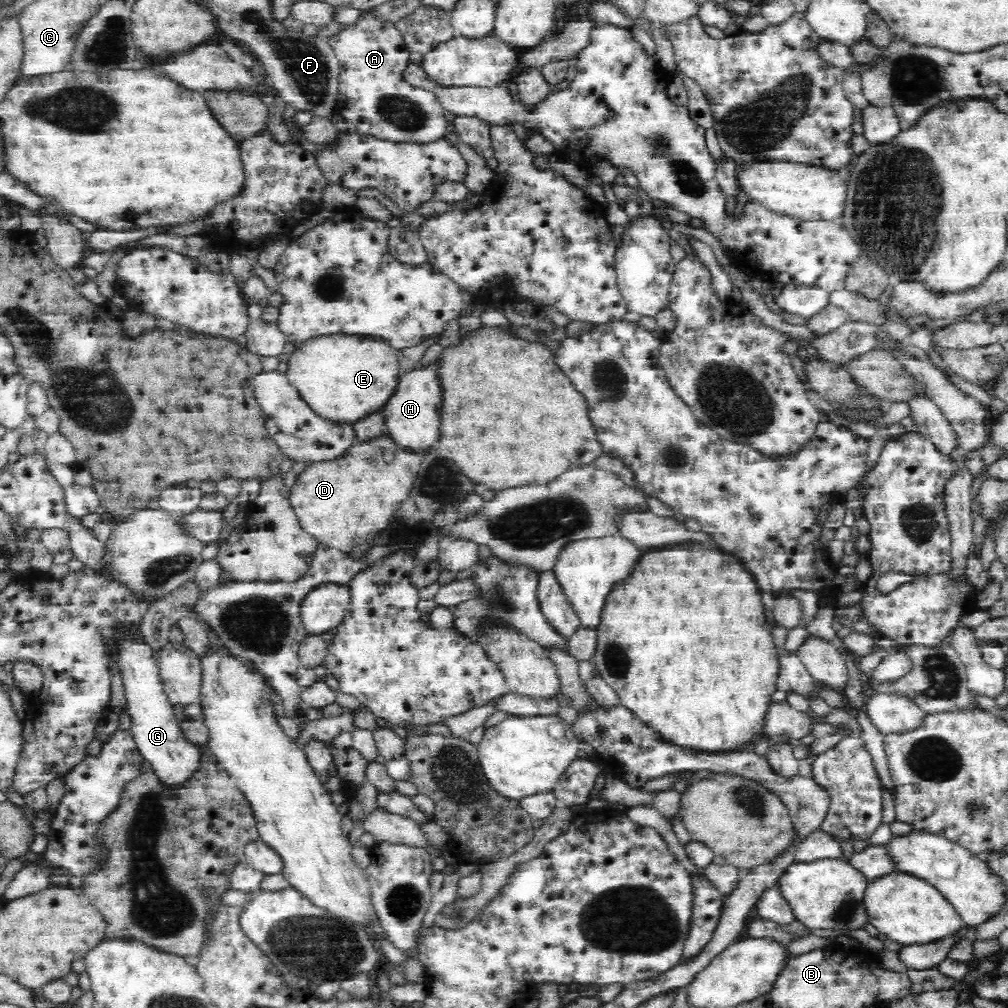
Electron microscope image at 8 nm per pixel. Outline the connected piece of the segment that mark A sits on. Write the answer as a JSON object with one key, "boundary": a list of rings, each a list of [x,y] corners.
{"boundary":[[[374,7],[366,8],[360,10],[360,16],[354,24],[348,24],[344,26],[344,29],[340,32],[334,33],[333,36],[327,38],[328,44],[333,48],[335,55],[338,57],[340,63],[340,72],[339,72],[339,84],[338,84],[338,94],[337,94],[337,103],[335,106],[336,118],[343,119],[347,124],[348,133],[360,133],[366,135],[372,135],[380,140],[391,140],[392,142],[397,143],[428,143],[440,138],[445,138],[448,134],[446,128],[448,128],[448,121],[444,119],[443,113],[445,110],[442,108],[438,97],[435,93],[430,92],[428,89],[420,88],[418,85],[412,84],[406,79],[407,66],[412,62],[410,60],[411,48],[408,48],[406,36],[399,31],[395,22],[390,22],[388,20],[384,21],[380,16],[374,14]]]}

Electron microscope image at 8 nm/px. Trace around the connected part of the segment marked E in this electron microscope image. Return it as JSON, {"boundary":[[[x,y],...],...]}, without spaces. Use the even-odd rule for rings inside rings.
{"boundary":[[[321,333],[296,347],[288,359],[286,378],[320,416],[355,422],[381,410],[392,396],[399,376],[396,349],[374,336]]]}

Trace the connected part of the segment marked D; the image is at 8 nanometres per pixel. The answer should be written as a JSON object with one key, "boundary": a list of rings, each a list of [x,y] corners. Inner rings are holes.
{"boundary":[[[389,433],[380,434],[380,436],[369,437],[369,440],[356,442],[350,449],[348,449],[342,456],[335,458],[331,461],[322,461],[310,463],[307,465],[305,470],[301,472],[291,487],[291,503],[299,517],[300,524],[303,525],[303,529],[306,532],[312,533],[312,536],[318,541],[324,544],[331,545],[332,548],[338,548],[342,552],[352,552],[360,553],[364,548],[370,548],[371,538],[375,536],[379,531],[385,528],[394,527],[392,519],[392,514],[396,512],[401,506],[401,504],[411,495],[414,483],[417,479],[418,471],[420,470],[421,460],[423,454],[421,452],[412,452],[410,449],[404,447],[403,445],[398,445],[394,438],[392,438]]]}

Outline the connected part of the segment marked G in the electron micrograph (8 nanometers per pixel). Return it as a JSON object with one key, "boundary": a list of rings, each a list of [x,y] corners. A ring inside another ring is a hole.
{"boundary":[[[138,634],[135,638],[136,640],[124,640],[124,648],[120,652],[120,664],[124,668],[122,677],[126,689],[127,714],[132,719],[129,731],[141,756],[152,763],[159,776],[164,778],[164,783],[180,785],[196,769],[202,752],[199,745],[193,745],[182,736],[179,723],[173,714],[173,707],[163,692],[162,680],[155,664],[157,660],[141,640],[141,635]]]}

